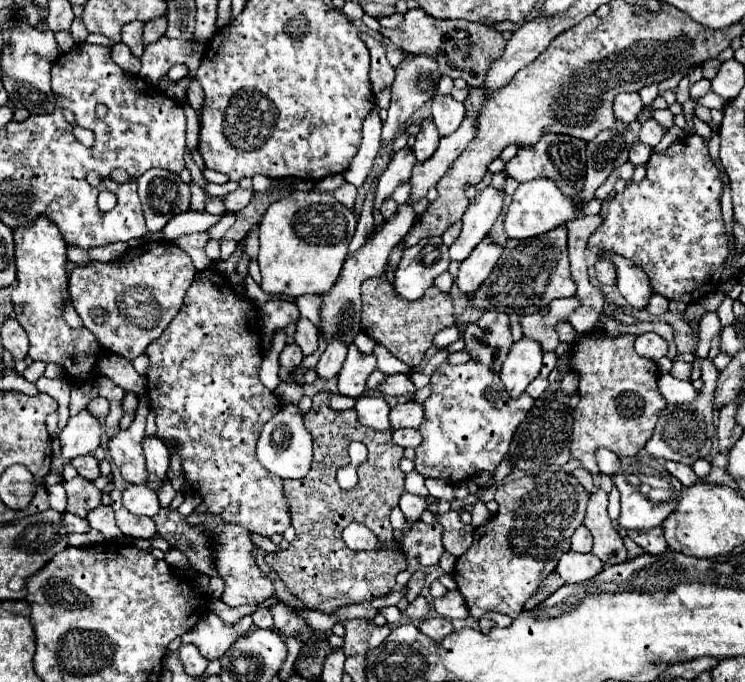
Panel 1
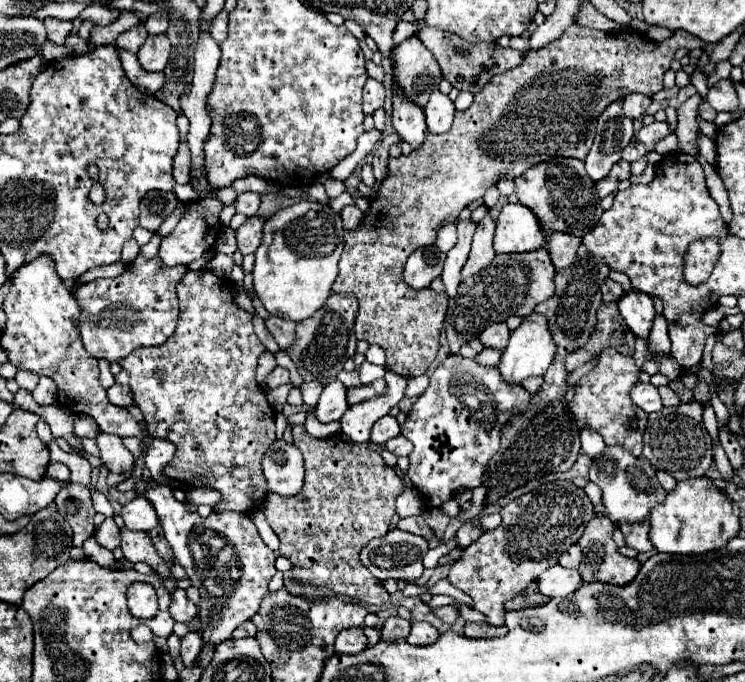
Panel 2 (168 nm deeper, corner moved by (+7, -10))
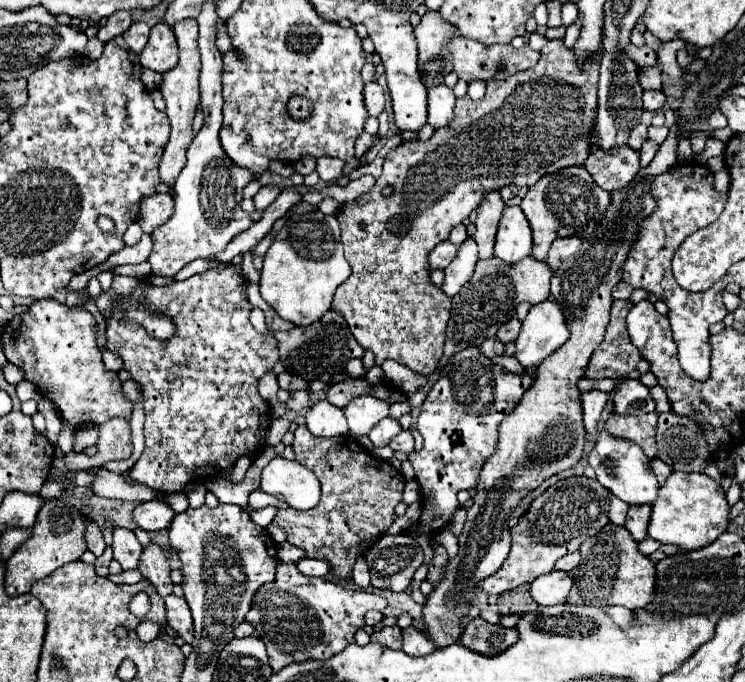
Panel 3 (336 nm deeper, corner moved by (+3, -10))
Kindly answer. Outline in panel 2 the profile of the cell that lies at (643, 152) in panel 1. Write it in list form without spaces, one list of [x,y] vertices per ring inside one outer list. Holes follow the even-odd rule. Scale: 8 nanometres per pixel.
[[[631,141],[631,143],[625,147],[625,151],[623,151],[623,159],[629,161],[629,163],[633,163],[633,161],[641,159],[645,153],[647,153],[647,149],[645,149],[645,145],[643,145],[641,141]]]

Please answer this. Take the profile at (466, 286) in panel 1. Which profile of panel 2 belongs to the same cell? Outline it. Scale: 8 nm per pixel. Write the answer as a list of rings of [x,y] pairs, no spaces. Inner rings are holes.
[[[487,213],[479,223],[477,223],[477,231],[473,235],[473,247],[469,253],[469,259],[461,271],[461,279],[473,277],[475,273],[479,273],[483,267],[487,267],[493,257],[493,235],[495,235],[495,219]]]

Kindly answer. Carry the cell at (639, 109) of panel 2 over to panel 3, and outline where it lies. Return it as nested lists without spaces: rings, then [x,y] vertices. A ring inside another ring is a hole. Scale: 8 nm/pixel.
[[[643,91],[643,109],[645,111],[659,111],[665,103],[663,91]]]

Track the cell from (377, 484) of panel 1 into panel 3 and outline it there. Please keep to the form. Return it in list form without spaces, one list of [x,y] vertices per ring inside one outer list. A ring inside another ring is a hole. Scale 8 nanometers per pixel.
[[[299,425],[295,429],[293,451],[295,459],[319,479],[321,501],[309,511],[285,507],[275,515],[273,523],[279,525],[287,533],[287,541],[305,551],[307,557],[327,561],[331,565],[331,577],[349,581],[357,557],[377,543],[391,527],[405,479],[389,461],[373,457],[351,435],[325,439],[311,435],[305,425]]]

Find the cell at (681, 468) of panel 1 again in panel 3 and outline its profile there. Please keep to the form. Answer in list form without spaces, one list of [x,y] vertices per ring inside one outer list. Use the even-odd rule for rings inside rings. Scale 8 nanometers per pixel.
[[[653,459],[653,471],[655,471],[655,477],[657,477],[657,481],[663,485],[665,481],[667,481],[667,477],[671,475],[671,469],[663,463],[663,461],[659,461],[659,459]]]

